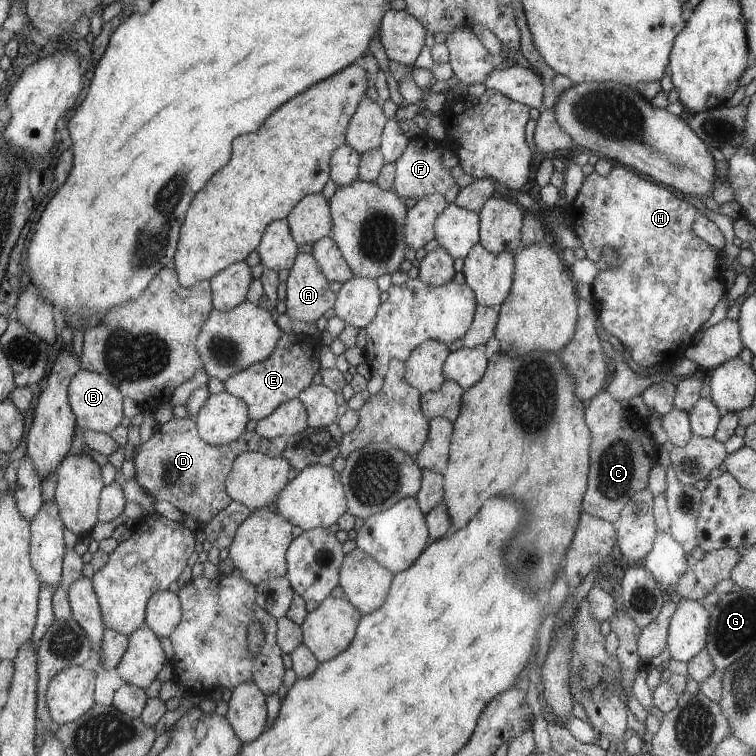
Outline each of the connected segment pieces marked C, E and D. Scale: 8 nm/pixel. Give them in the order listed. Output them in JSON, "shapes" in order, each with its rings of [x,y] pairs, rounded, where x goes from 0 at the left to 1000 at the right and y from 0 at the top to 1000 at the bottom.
{"shapes":[[[[794,519],[778,532],[778,566],[783,566],[782,577],[788,577],[788,587],[780,589],[780,632],[778,648],[772,651],[769,664],[771,677],[815,693],[824,677],[823,672],[829,669],[836,656],[857,646],[857,630],[870,612],[872,590],[860,579],[857,563],[849,557],[849,552],[833,537],[823,537],[820,530],[810,526],[804,519]]],[[[376,439],[362,468],[347,479],[333,481],[320,492],[312,492],[299,503],[296,513],[307,524],[316,525],[332,538],[333,556],[347,556],[365,542],[373,533],[392,528],[405,517],[415,503],[415,495],[423,489],[423,476],[418,476],[421,451],[401,442]]],[[[228,552],[222,558],[206,562],[200,579],[185,590],[181,601],[176,604],[179,634],[193,653],[201,656],[205,664],[224,664],[229,667],[241,680],[249,680],[263,694],[271,696],[290,681],[306,665],[306,659],[299,653],[299,632],[307,622],[308,611],[312,604],[321,598],[347,598],[352,603],[370,604],[378,595],[380,578],[348,579],[339,570],[323,571],[310,586],[283,590],[269,582],[263,571],[262,562],[257,553]]]]}

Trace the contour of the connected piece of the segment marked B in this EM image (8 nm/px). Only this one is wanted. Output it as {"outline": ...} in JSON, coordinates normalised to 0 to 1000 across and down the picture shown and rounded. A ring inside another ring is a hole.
{"outline":[[[108,487],[93,508],[93,533],[99,545],[103,566],[146,575],[146,571],[156,566],[161,558],[161,522],[159,515],[153,513],[142,499]]]}

